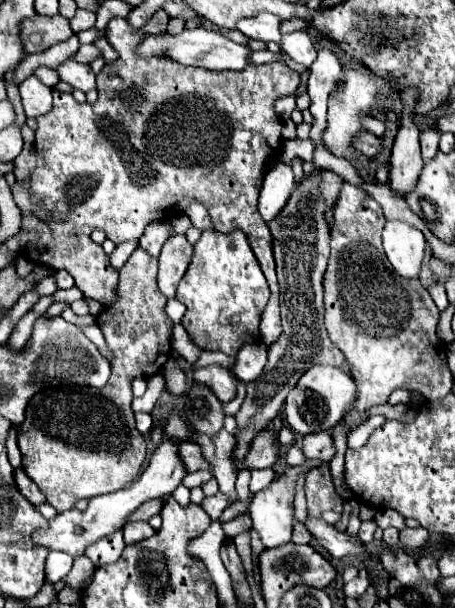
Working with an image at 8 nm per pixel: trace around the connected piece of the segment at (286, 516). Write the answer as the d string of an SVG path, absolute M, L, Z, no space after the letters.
M308 460L303 466L292 466L288 471L284 471L280 475L278 481L270 483L264 491L256 493L254 499L252 499L252 505L250 505L250 519L252 519L252 529L260 535L260 541L266 545L266 547L280 547L284 543L290 541L292 537L292 521L294 521L294 487L296 487L296 477L298 473L302 471L308 471L313 467L320 466L323 463L322 460Z

